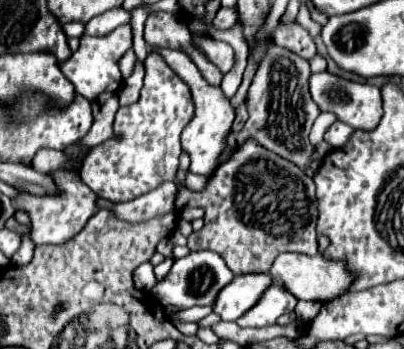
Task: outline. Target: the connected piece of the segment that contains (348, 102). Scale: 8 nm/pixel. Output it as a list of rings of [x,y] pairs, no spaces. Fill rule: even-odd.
[[[320,72],[320,74],[310,76],[310,94],[312,94],[314,102],[320,106],[320,110],[336,114],[340,122],[346,122],[356,130],[370,132],[378,126],[378,120],[382,118],[382,94],[376,86],[356,84],[356,82],[338,78],[334,74]]]

